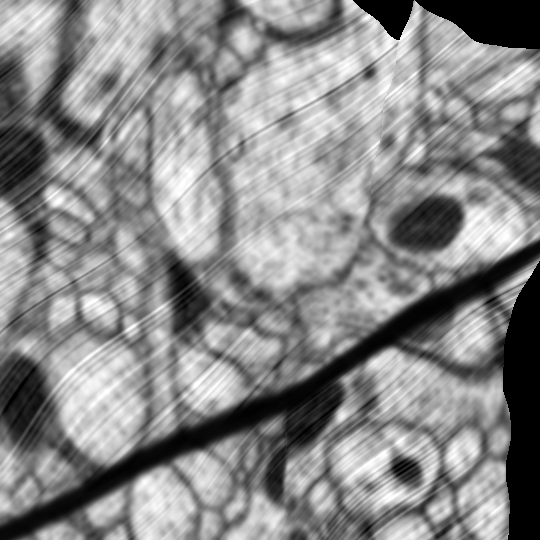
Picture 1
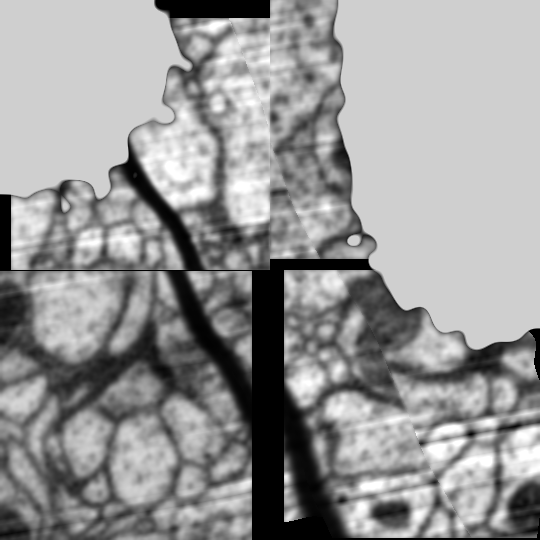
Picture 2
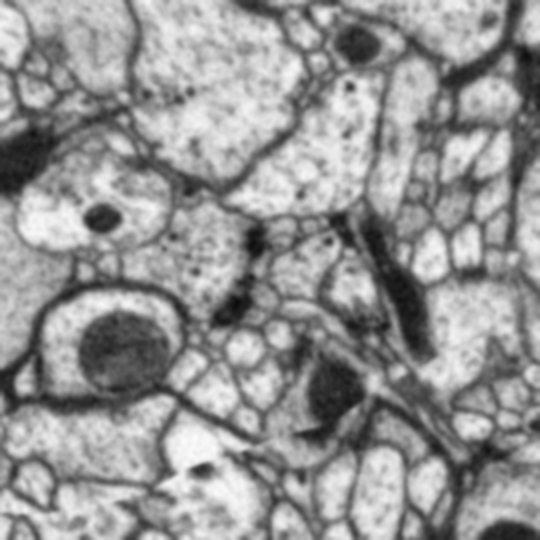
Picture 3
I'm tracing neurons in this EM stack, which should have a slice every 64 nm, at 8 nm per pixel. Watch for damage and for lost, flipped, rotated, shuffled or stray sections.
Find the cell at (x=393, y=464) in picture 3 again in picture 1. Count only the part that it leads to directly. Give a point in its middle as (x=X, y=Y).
(x=168, y=519)

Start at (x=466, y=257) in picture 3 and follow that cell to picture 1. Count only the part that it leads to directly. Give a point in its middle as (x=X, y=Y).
(x=65, y=315)

